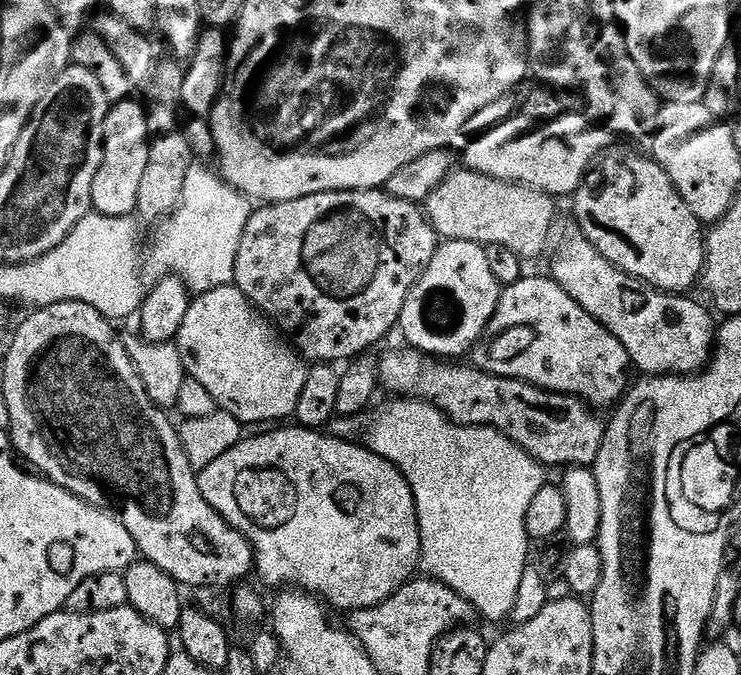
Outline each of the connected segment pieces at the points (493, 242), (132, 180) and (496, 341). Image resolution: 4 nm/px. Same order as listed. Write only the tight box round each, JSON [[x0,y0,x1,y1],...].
[[426,170,557,262],[92,98,148,217],[483,274,633,410]]

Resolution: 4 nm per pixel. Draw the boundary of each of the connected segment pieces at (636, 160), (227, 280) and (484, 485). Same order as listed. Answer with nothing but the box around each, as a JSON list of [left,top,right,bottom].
[[571,156,706,294],[148,162,254,294],[367,398,546,621]]

